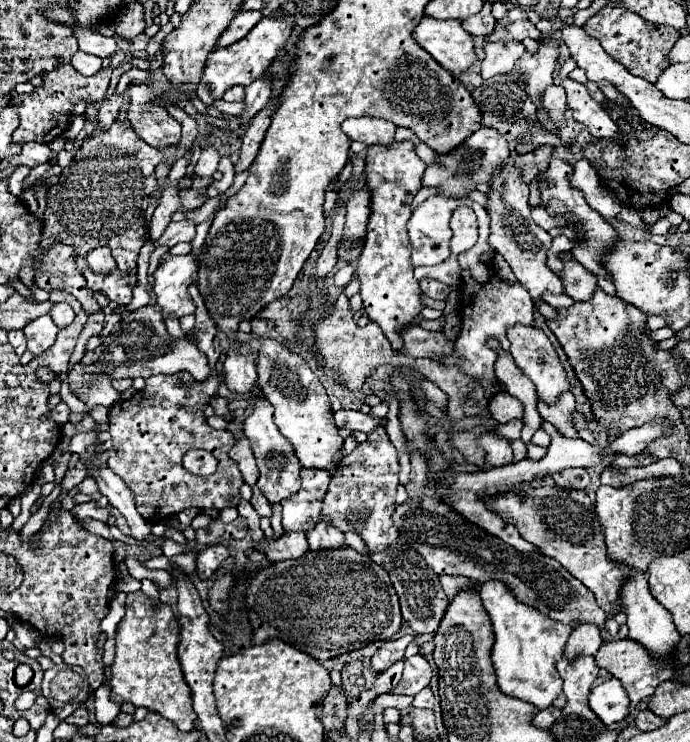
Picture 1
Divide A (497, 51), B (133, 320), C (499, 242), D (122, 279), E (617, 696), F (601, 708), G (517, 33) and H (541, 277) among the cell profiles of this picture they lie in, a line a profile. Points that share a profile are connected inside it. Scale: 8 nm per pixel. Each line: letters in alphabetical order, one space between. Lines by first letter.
A
B
C H
D
E F
G

